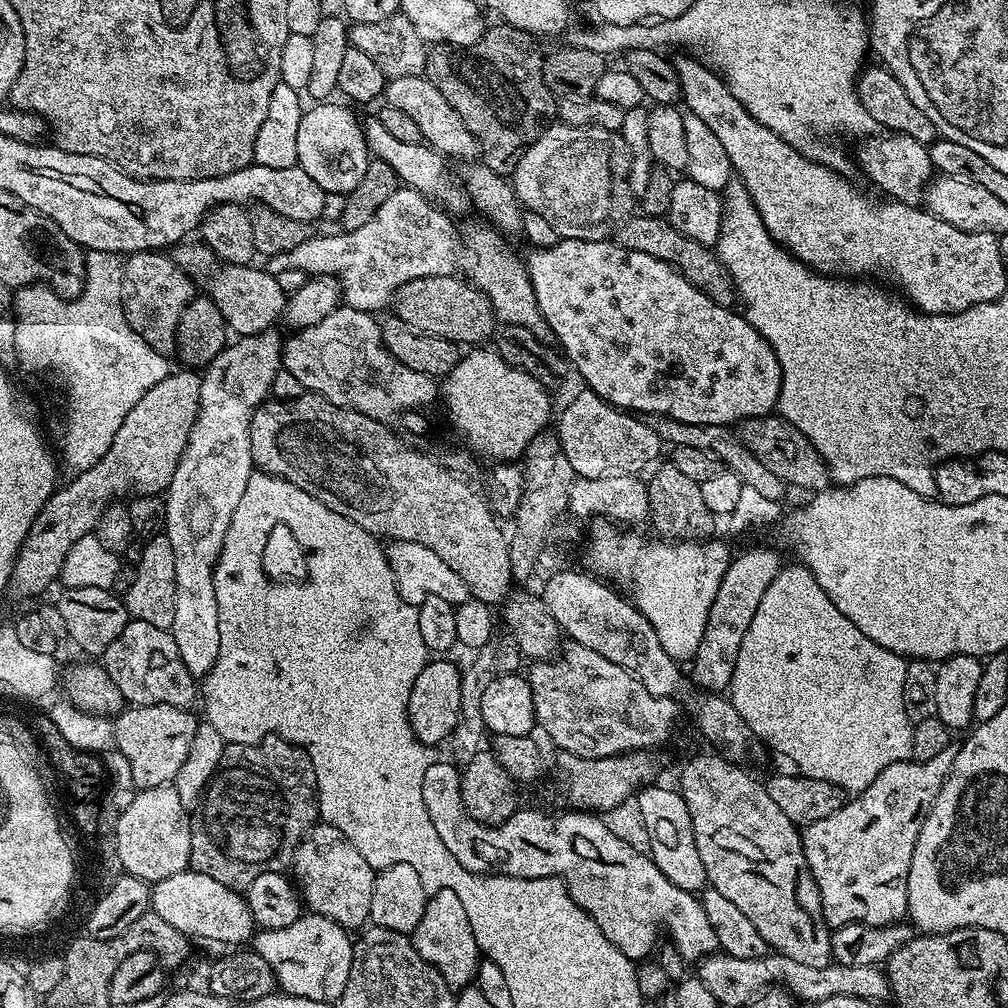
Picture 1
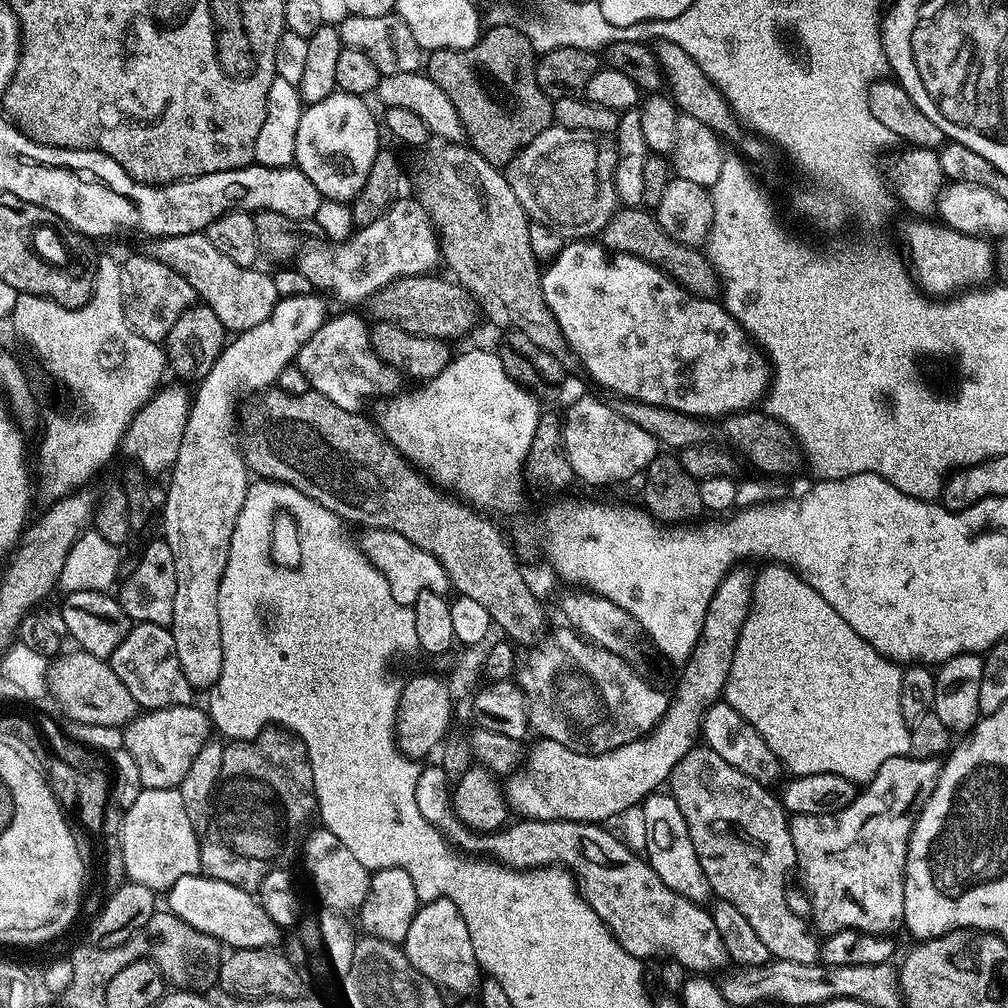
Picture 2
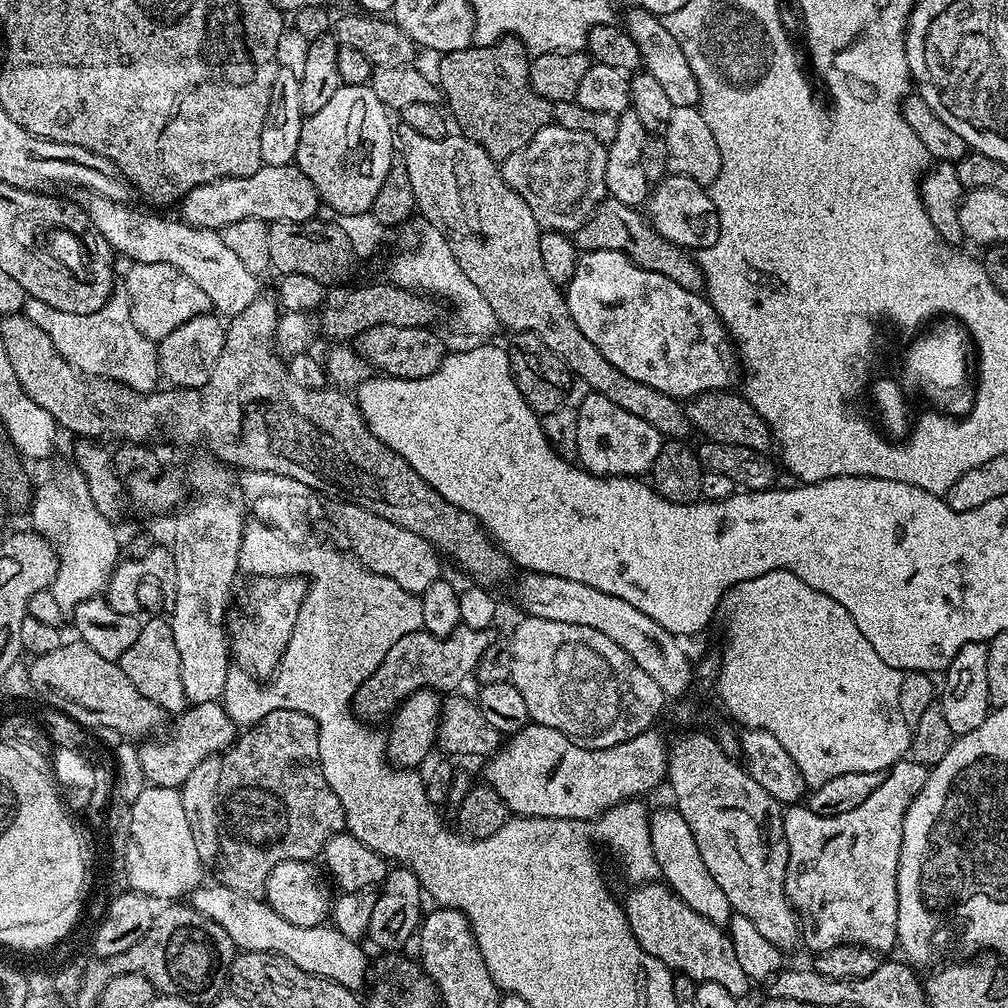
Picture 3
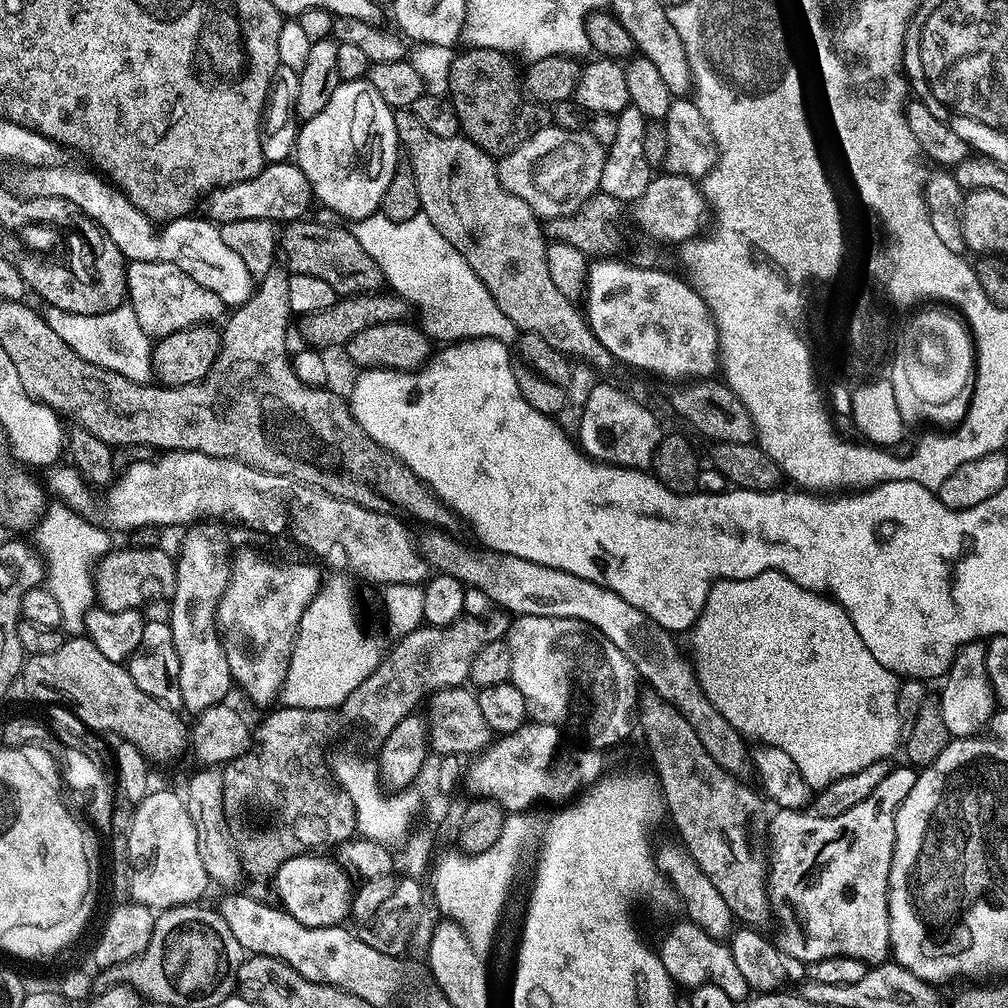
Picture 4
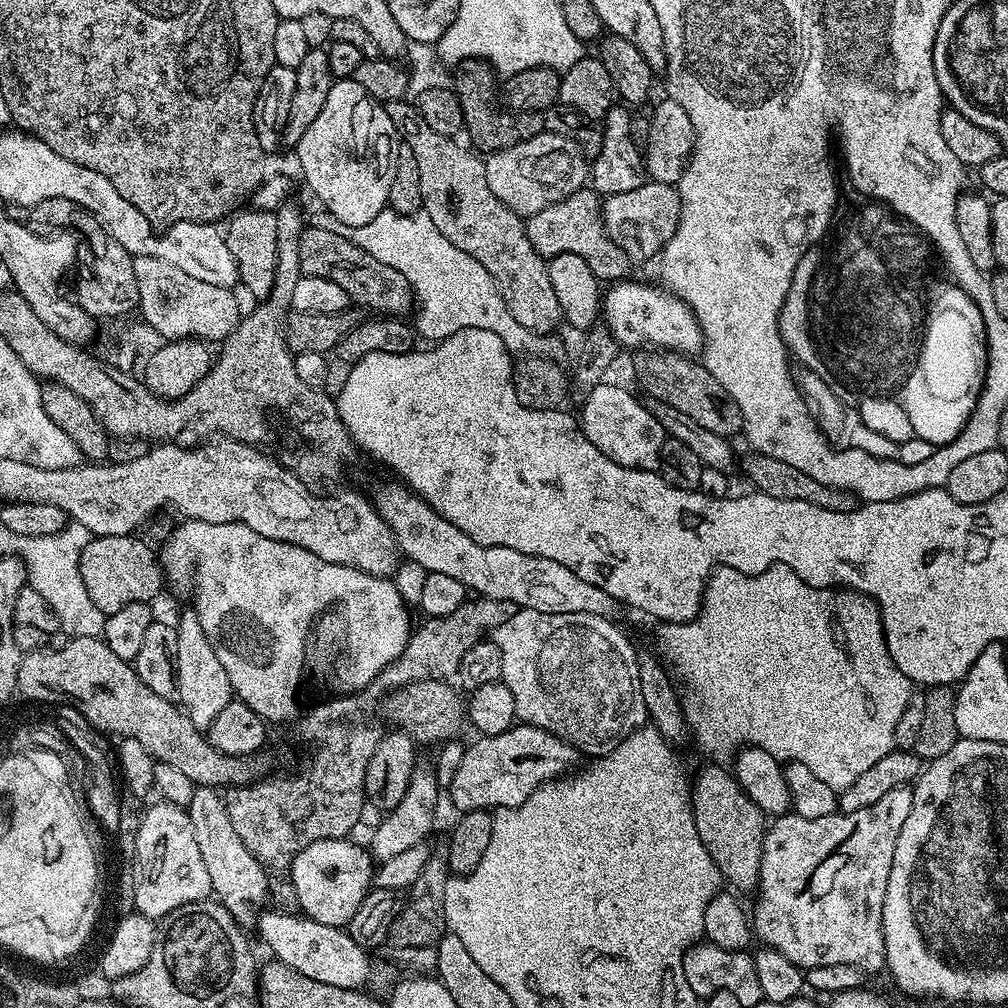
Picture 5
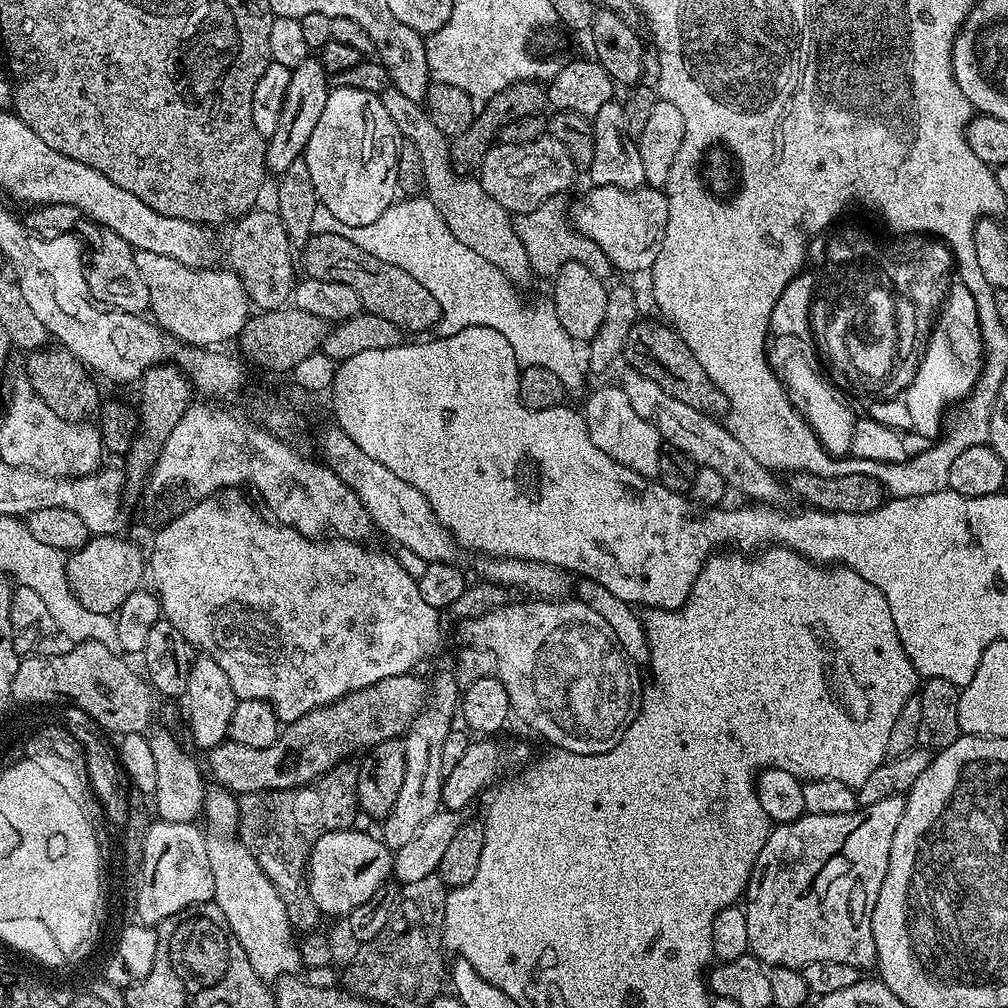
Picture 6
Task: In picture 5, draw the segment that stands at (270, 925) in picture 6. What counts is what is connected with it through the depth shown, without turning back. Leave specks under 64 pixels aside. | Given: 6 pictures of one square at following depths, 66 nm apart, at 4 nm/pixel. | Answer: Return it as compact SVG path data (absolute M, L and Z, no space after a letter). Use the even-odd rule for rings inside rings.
M196 786L186 806L190 822L194 826L194 838L198 838L198 850L202 853L202 862L210 873L210 882L215 899L219 900L233 916L243 918L248 912L248 904L260 904L268 896L269 873L246 850L246 842L238 838L234 822L230 822L228 806L223 795L215 788Z

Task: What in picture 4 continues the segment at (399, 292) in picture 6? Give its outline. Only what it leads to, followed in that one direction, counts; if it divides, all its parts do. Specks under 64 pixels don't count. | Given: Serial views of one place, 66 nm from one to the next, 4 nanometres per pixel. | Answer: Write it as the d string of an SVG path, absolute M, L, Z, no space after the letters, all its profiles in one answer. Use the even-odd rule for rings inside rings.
M301 218L283 225L278 236L278 248L289 273L322 278L341 296L358 296L381 291L385 287L384 271L358 246L358 238L347 227L319 224L313 218Z

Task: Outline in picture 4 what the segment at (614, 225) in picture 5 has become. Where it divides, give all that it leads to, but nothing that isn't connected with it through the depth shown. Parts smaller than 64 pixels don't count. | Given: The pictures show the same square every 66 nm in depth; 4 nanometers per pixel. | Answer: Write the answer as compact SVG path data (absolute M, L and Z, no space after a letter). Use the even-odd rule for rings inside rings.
M653 175L646 190L631 205L632 220L652 240L679 246L693 239L701 231L700 223L706 220L706 201L691 176Z

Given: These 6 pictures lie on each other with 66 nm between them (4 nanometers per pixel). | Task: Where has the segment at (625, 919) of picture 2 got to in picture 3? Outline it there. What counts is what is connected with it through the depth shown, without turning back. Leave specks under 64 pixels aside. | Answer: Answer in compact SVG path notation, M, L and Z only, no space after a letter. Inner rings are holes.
M660 882L644 884L641 888L634 889L628 897L623 897L622 907L632 931L632 937L636 939L638 946L646 950L648 957L659 960L665 969L688 975L697 982L718 982L718 986L730 990L730 994L737 998L744 998L747 994L750 981L748 975L742 971L738 954L734 954L731 935L723 927L702 918L700 914L694 914L694 910L690 910L690 906L686 906L686 902L682 902L671 888Z

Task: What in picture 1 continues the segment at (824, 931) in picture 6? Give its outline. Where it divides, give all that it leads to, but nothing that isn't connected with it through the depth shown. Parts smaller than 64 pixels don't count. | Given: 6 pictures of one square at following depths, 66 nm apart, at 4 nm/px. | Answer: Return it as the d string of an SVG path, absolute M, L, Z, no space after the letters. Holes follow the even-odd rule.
M948 745L942 754L929 760L903 760L894 762L870 782L863 792L853 795L832 816L807 825L803 829L804 863L806 872L816 883L820 895L820 912L835 930L847 924L886 926L903 921L908 916L908 875L914 854L914 842L924 825L924 817L932 808L944 785L944 779L956 761L957 747Z

